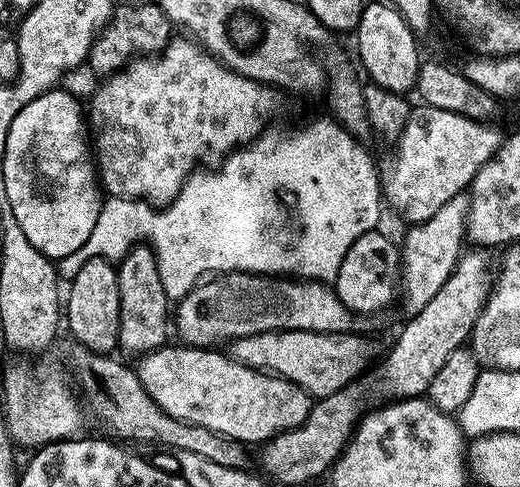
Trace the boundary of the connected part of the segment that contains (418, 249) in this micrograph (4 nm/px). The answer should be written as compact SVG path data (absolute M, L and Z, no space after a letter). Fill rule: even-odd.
M465 192L457 193L432 219L411 224L406 238L400 241L402 276L400 278L401 301L407 314L419 313L434 298L436 291L448 283L448 275L458 265L458 258L464 252L462 241L467 240L466 213L470 210L470 198ZM406 296L406 298L404 298Z

